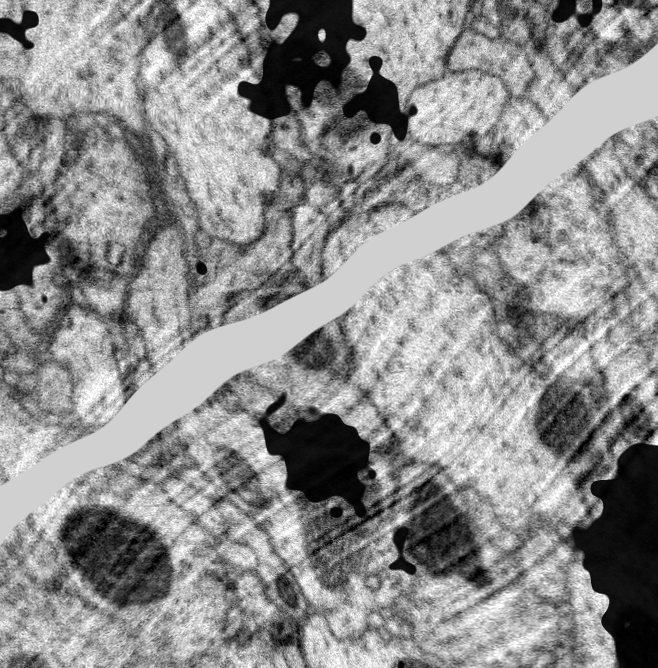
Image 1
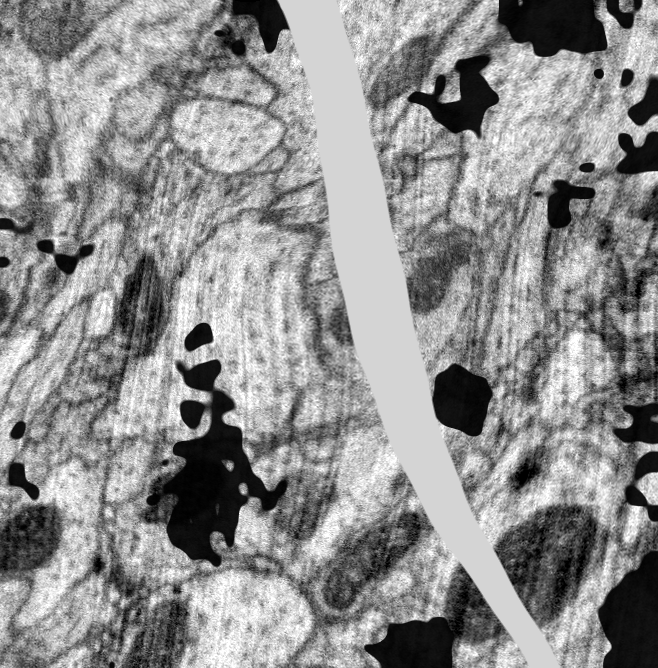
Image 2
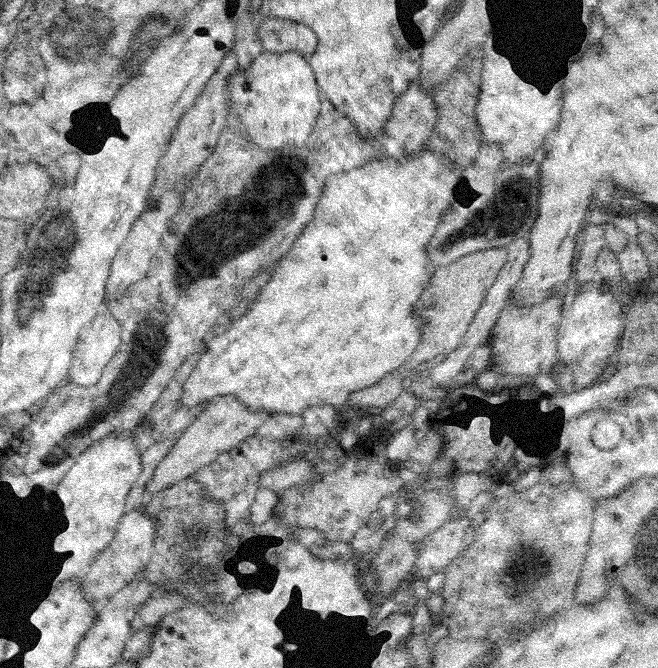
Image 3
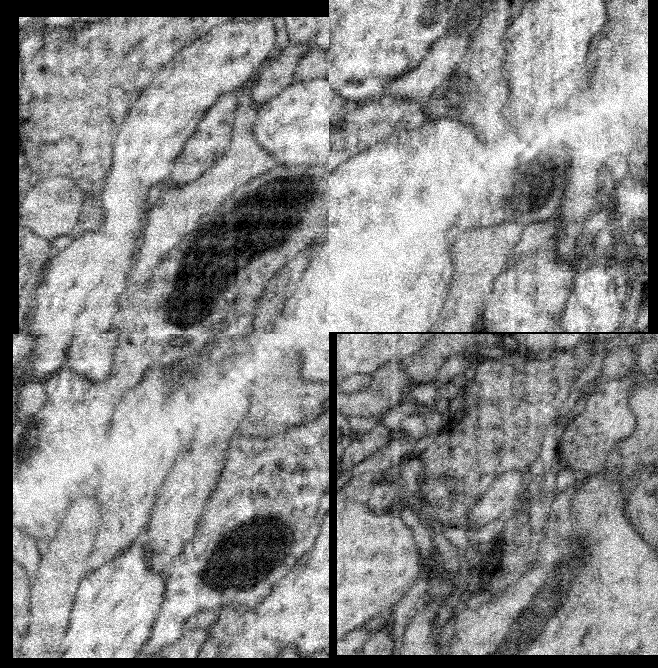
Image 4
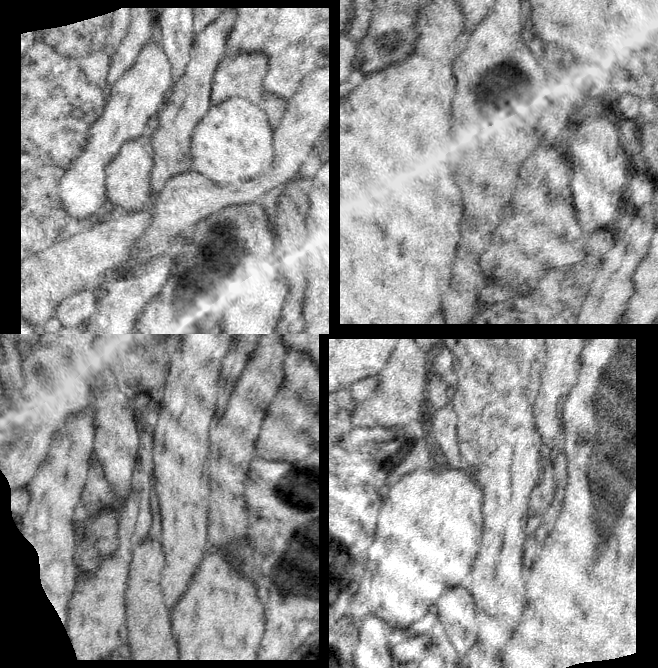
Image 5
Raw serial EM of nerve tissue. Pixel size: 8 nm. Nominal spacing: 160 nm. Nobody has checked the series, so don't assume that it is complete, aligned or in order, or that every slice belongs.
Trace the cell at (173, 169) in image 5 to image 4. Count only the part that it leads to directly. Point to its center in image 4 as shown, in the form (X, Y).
(278, 76)

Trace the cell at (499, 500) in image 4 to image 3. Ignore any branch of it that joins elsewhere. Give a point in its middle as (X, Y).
(440, 548)

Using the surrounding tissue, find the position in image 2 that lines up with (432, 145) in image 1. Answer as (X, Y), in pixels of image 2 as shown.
(218, 171)

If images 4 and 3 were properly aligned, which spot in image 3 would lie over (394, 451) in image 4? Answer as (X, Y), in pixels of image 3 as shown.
(366, 474)

